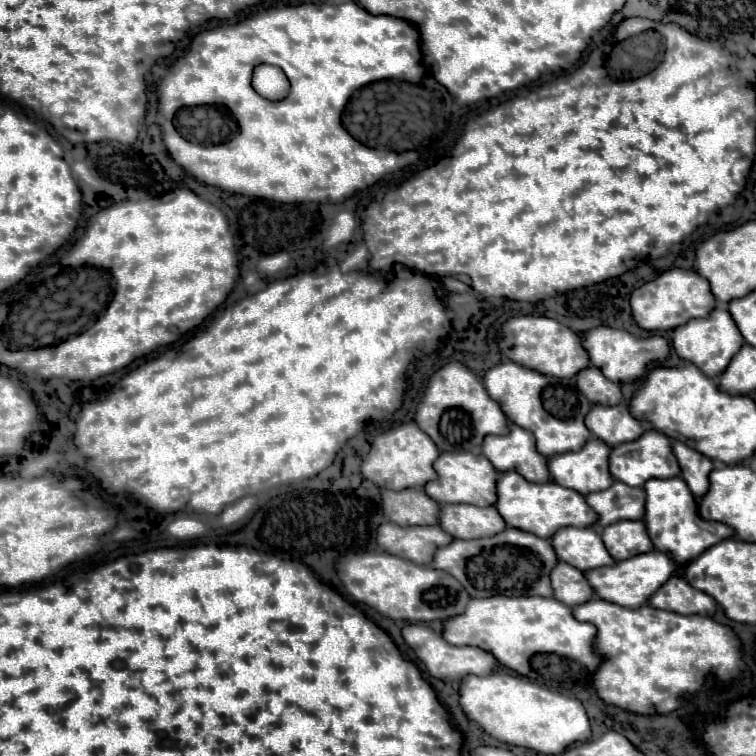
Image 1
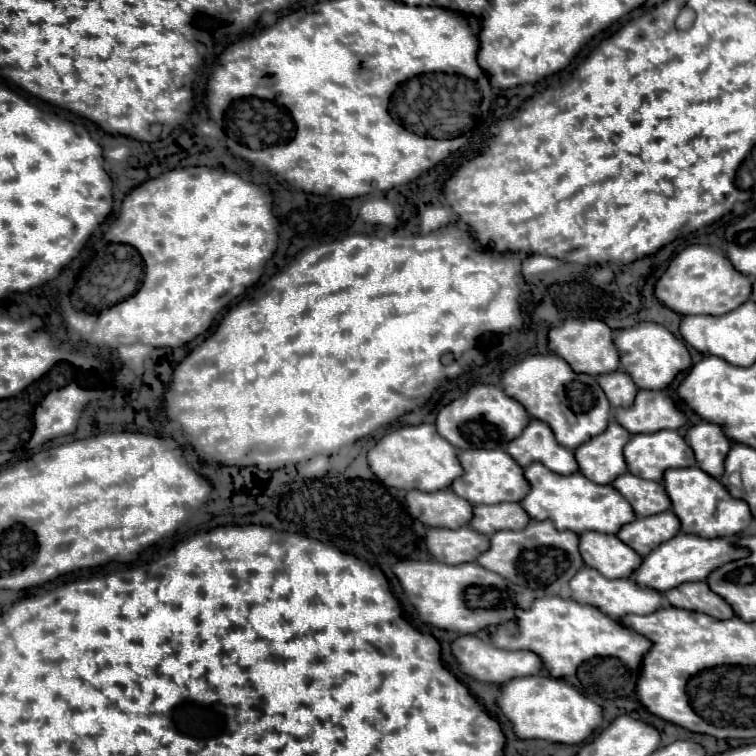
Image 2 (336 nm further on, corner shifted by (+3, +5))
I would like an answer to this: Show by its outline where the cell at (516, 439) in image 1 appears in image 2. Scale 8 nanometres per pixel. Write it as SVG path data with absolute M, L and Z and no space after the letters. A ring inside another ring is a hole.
M531 419L529 425L521 431L521 435L507 443L505 451L521 467L541 461L545 467L553 469L555 473L575 473L577 471L577 461L573 457L573 451L567 447L561 447L555 441L549 425L537 419Z

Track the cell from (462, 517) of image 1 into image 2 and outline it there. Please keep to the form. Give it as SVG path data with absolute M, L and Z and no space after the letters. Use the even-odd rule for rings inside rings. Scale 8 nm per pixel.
M519 503L473 505L473 517L469 521L469 527L481 535L489 535L501 529L523 529L529 521L529 515Z

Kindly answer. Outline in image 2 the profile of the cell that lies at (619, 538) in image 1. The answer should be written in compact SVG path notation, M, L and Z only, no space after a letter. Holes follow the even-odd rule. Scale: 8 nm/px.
M663 511L623 525L617 537L643 557L655 547L659 547L663 541L675 537L677 533L679 533L679 519L675 517L673 511Z

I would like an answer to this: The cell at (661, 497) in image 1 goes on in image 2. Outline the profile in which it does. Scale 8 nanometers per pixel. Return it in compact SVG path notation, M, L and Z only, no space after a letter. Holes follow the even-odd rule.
M699 467L685 469L667 469L663 475L663 487L671 499L671 511L681 521L681 531L687 535L697 535L703 539L717 537L735 537L751 523L751 511L745 501L733 499L727 489L711 475Z

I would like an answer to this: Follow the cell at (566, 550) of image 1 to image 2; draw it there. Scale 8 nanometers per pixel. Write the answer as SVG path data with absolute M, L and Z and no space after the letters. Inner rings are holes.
M587 531L579 537L579 549L585 565L597 569L609 579L629 577L641 563L641 557L633 549L629 549L617 535Z

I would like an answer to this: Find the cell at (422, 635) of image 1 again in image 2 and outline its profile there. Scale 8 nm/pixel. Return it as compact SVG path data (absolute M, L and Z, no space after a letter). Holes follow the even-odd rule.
M475 635L457 637L451 643L451 653L459 663L459 669L467 677L471 677L475 681L483 681L483 683L501 685L501 683L505 683L513 677L525 677L529 673L539 673L541 671L541 659L533 651L503 651L503 649L493 647L489 641L475 637Z

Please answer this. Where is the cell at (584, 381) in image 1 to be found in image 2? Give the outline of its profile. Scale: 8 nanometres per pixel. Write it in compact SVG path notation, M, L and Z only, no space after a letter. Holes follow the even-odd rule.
M613 371L597 377L597 383L601 385L603 393L607 395L609 403L613 407L625 407L633 403L633 397L637 395L637 387L631 381L631 377L623 371Z

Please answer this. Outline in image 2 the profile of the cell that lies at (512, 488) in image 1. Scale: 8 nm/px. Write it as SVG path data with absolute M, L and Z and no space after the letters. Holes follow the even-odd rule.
M533 463L525 467L525 479L529 481L531 489L521 501L521 505L535 521L551 519L557 525L557 529L573 529L573 533L581 535L585 531L617 533L621 525L635 519L631 505L625 501L625 497L621 497L621 493L617 493L611 485L597 485L581 473L557 475L545 465Z

